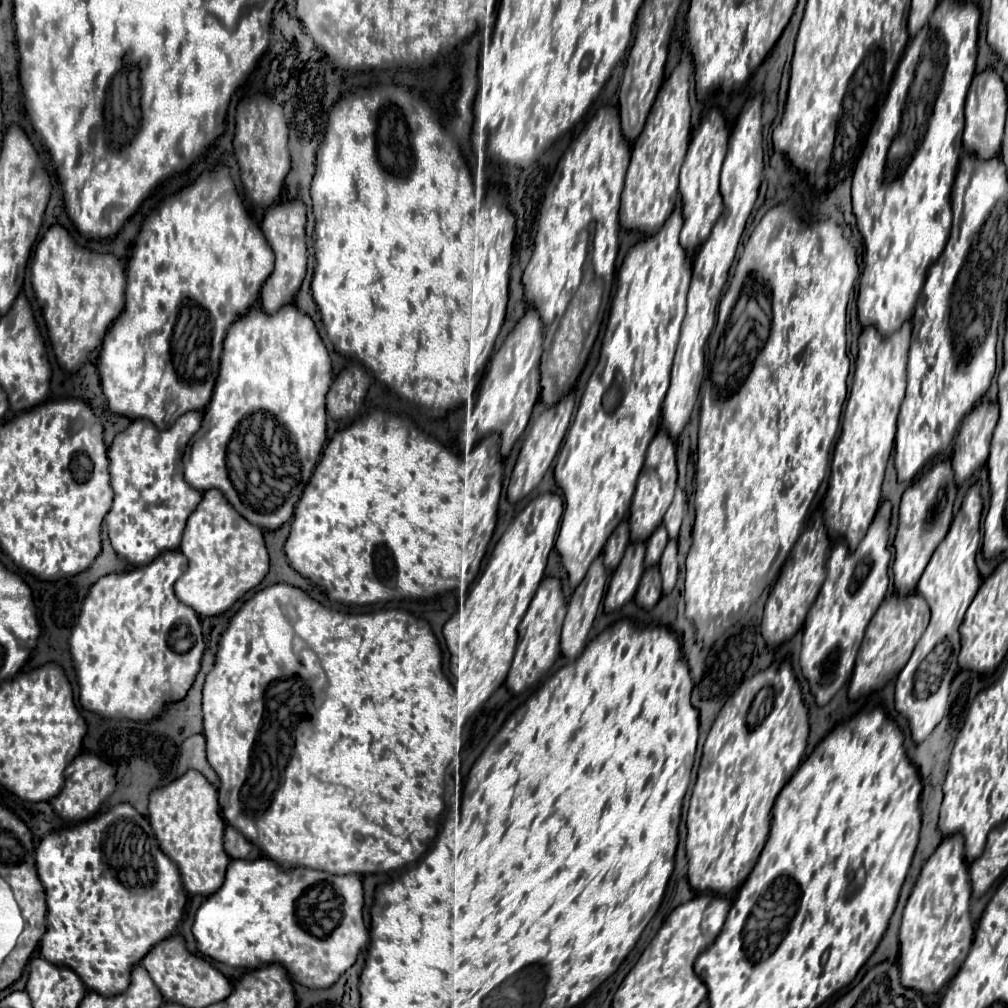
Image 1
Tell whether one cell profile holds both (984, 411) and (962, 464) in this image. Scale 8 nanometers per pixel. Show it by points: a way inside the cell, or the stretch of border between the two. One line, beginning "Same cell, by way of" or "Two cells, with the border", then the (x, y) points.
Same cell, by way of (965, 439)

